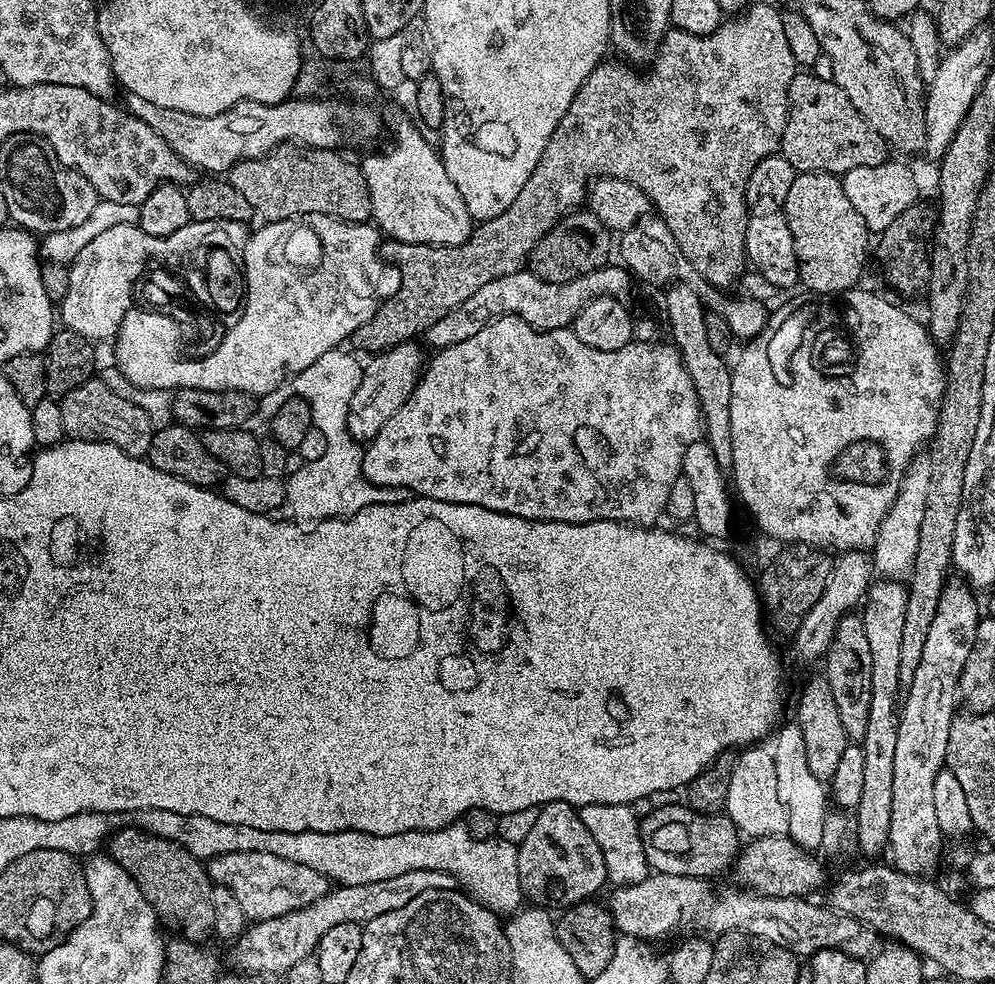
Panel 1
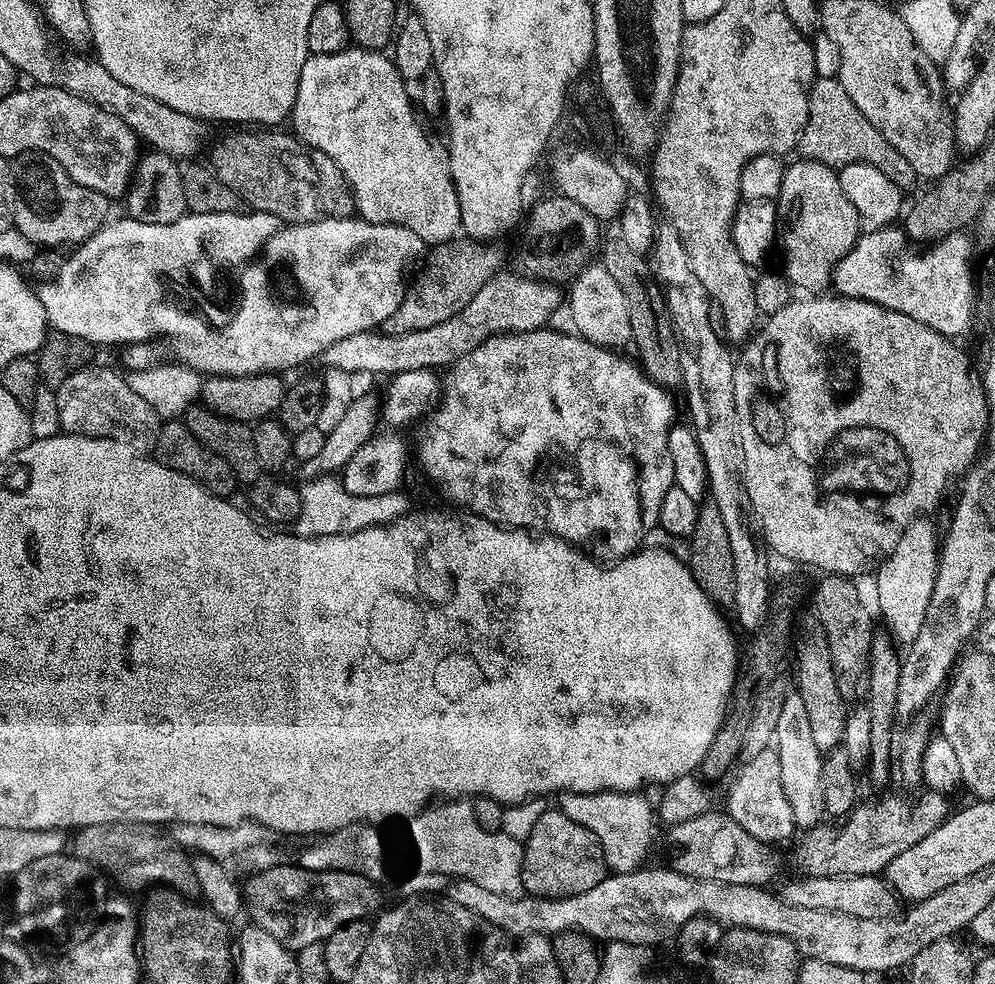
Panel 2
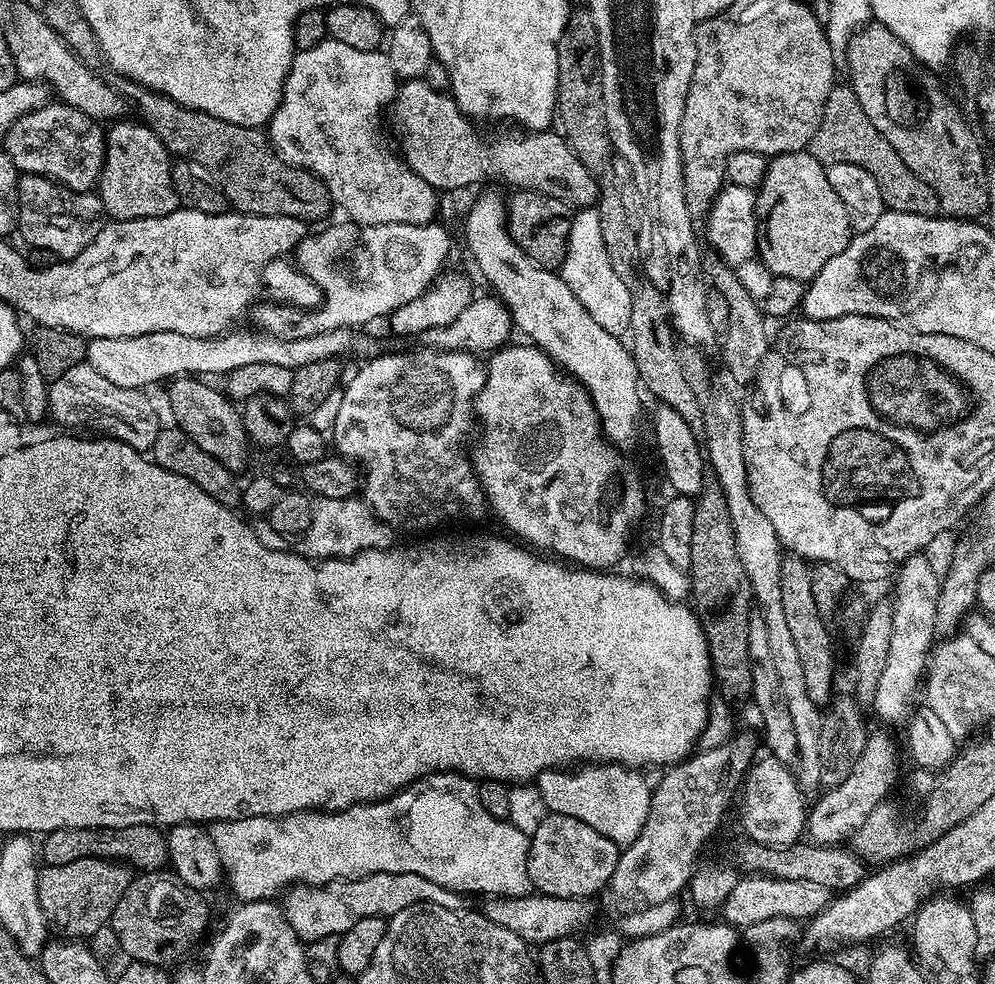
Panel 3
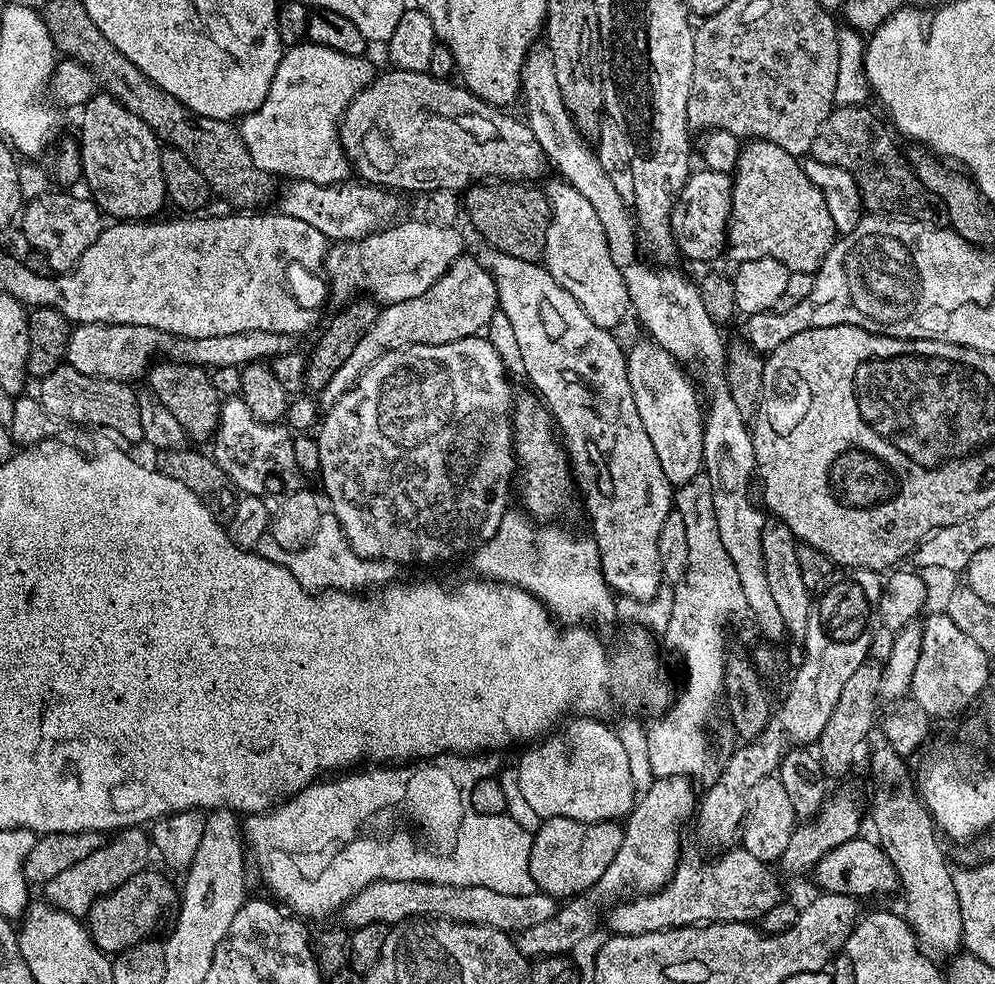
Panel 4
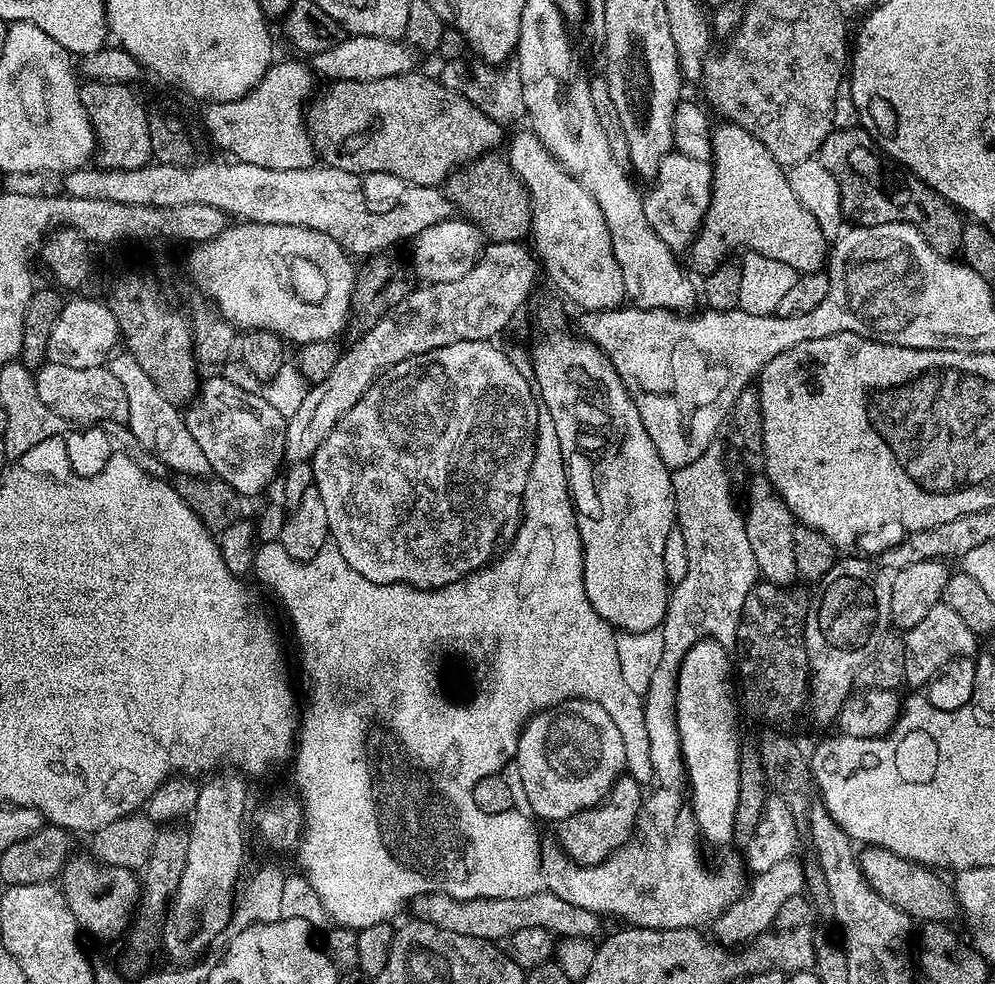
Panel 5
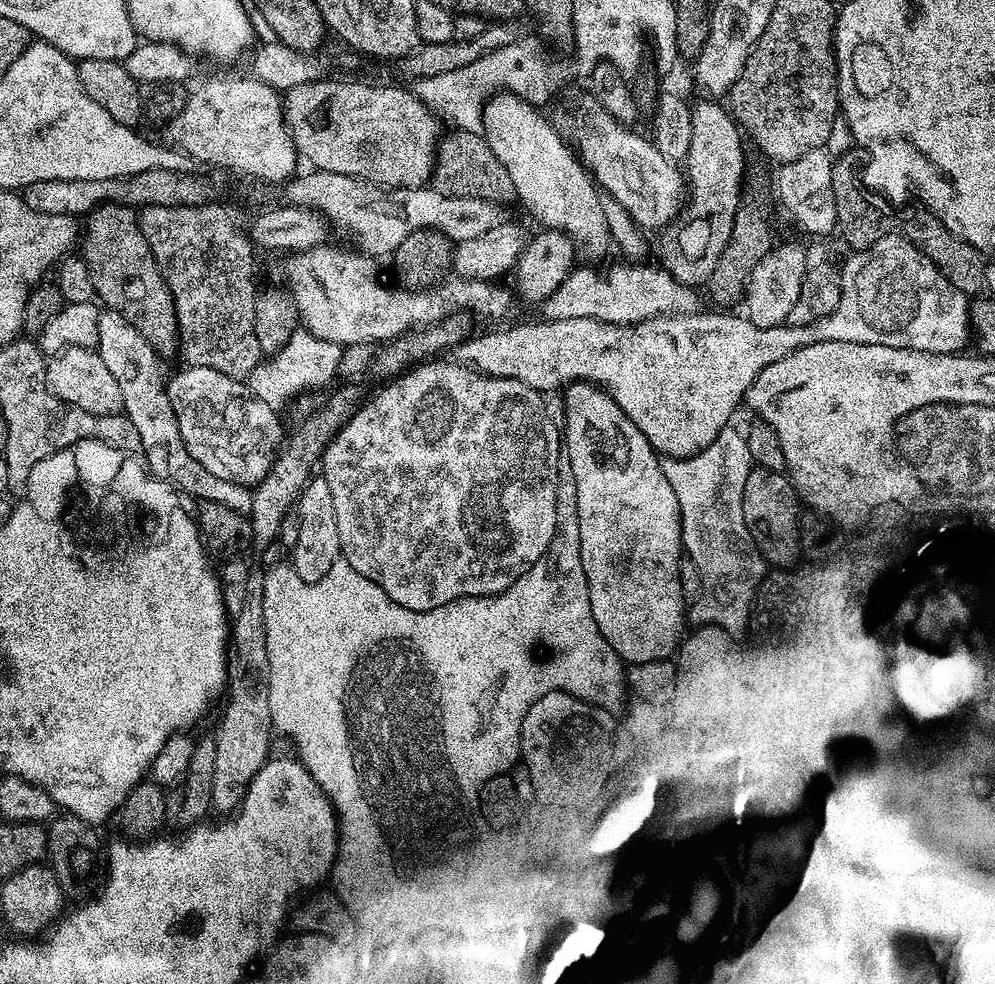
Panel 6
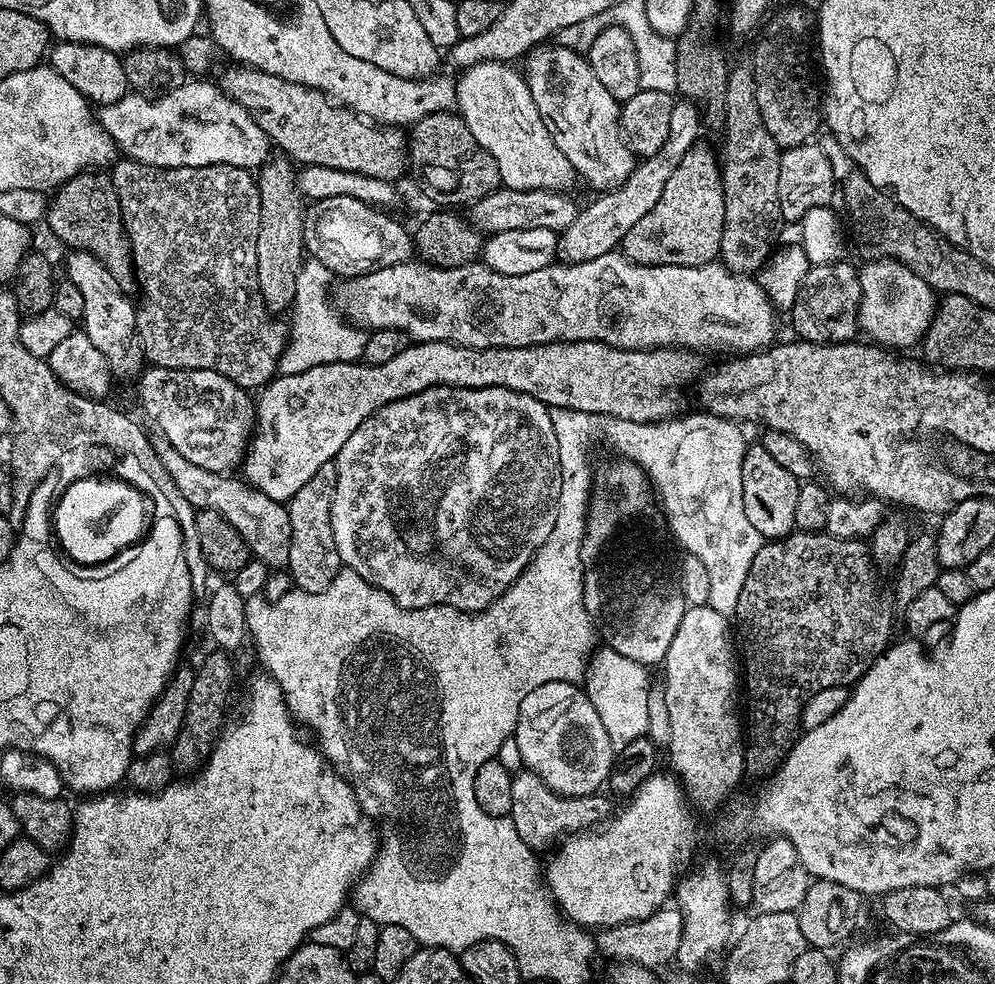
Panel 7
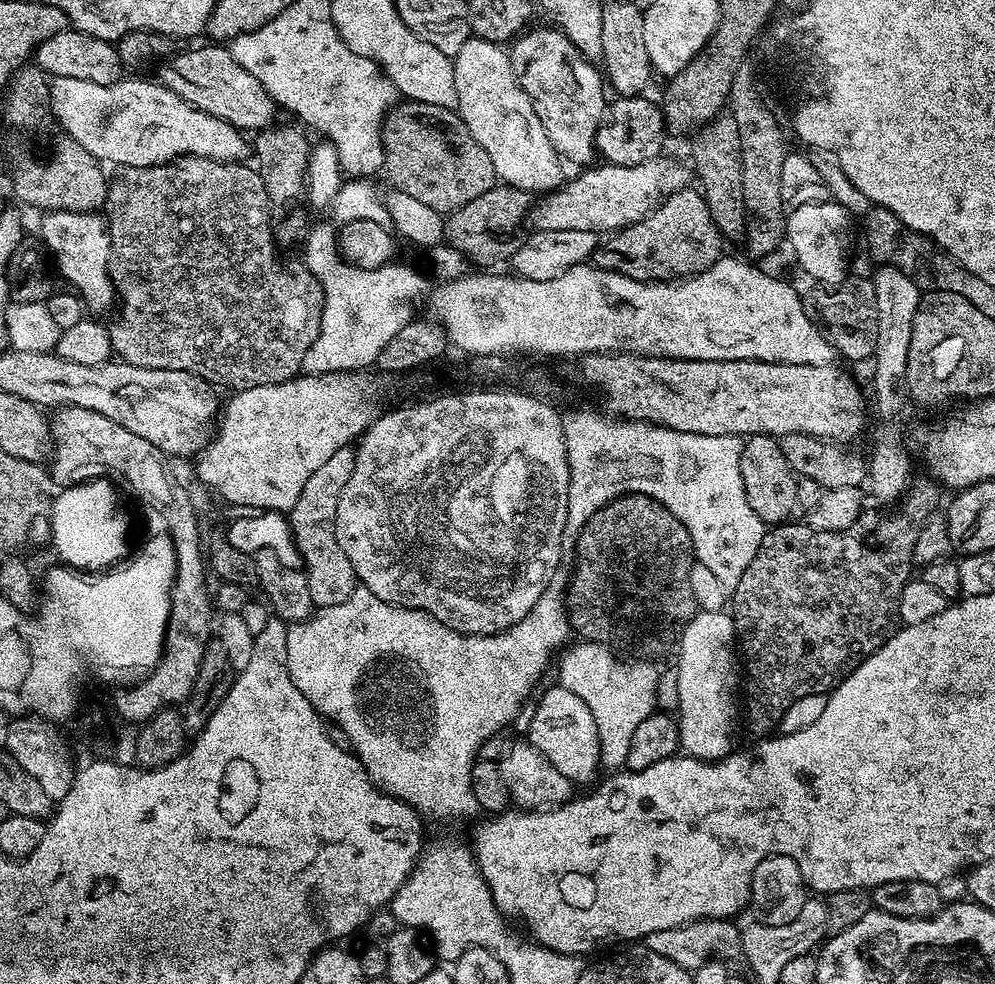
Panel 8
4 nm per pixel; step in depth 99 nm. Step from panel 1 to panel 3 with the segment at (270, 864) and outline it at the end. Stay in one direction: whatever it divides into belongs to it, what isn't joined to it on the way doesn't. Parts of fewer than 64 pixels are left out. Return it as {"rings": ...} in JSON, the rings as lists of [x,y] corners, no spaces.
{"rings":[[[379,872],[358,876],[354,880],[331,880],[329,884],[297,884],[289,887],[282,896],[282,911],[296,937],[301,942],[307,942],[327,936],[339,938],[343,932],[350,930],[350,926],[354,926],[354,922],[362,922],[362,918],[390,918],[398,914],[398,910],[406,910],[406,906],[433,904],[446,906],[446,910],[458,910],[465,907],[464,900],[461,893],[438,886],[438,882],[422,878],[422,874]]]}

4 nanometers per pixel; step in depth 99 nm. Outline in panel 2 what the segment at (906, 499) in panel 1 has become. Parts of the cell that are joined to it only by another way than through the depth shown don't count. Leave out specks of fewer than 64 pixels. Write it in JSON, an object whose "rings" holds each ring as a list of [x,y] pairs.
{"rings":[[[917,518],[906,526],[898,546],[875,569],[876,604],[884,615],[884,624],[897,645],[907,646],[918,638],[926,618],[926,606],[934,594],[936,566],[938,563],[938,532],[928,518]]]}

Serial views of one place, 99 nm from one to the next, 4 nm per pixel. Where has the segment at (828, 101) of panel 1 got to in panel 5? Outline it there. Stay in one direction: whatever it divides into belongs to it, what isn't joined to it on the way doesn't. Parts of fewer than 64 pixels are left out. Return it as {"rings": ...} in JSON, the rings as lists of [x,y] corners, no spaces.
{"rings":[[[864,126],[838,128],[825,138],[818,159],[840,187],[842,210],[853,225],[882,226],[883,224],[915,224],[934,251],[952,258],[959,253],[962,230],[965,223],[961,213],[946,198],[942,198],[930,186],[926,186],[911,174],[900,174],[895,180],[884,173],[886,160],[878,151],[878,145],[869,129]]]}

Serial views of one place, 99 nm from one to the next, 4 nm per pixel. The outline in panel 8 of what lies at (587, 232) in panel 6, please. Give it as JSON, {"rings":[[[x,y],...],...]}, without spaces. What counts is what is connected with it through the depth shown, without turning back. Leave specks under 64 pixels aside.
{"rings":[[[473,38],[458,50],[452,65],[455,111],[466,122],[474,142],[490,154],[497,177],[507,187],[521,188],[529,194],[540,194],[549,186],[559,185],[565,179],[565,165],[550,138],[546,138],[546,126],[542,126],[530,98],[514,74],[511,55],[501,45]]]}

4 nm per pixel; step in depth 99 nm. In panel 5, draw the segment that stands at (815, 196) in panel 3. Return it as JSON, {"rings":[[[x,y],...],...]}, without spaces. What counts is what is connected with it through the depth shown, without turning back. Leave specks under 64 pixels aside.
{"rings":[[[720,122],[711,129],[712,134],[712,197],[710,206],[704,215],[700,232],[692,241],[690,255],[692,264],[707,274],[725,259],[727,252],[736,252],[742,248],[745,253],[757,252],[768,258],[778,259],[794,269],[802,272],[819,272],[825,267],[830,251],[829,237],[822,234],[822,226],[818,226],[814,214],[798,202],[798,194],[790,190],[790,182],[785,165],[774,158],[771,147],[761,137],[747,132],[742,126]]]}

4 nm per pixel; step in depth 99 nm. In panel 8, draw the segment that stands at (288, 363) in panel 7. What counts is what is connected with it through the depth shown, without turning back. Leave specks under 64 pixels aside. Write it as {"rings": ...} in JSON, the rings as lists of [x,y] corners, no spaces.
{"rings":[[[315,221],[311,225],[310,235],[303,241],[303,248],[304,265],[308,267],[310,274],[314,274],[324,294],[319,336],[310,350],[306,350],[306,358],[302,358],[303,371],[309,376],[317,376],[318,373],[361,371],[375,365],[382,350],[386,348],[386,343],[398,334],[398,330],[411,323],[414,313],[410,303],[418,299],[424,290],[427,291],[425,278],[416,269],[406,264],[396,264],[397,262],[389,262],[382,267],[358,267],[342,257],[337,237],[328,234],[328,228],[322,222]]]}

